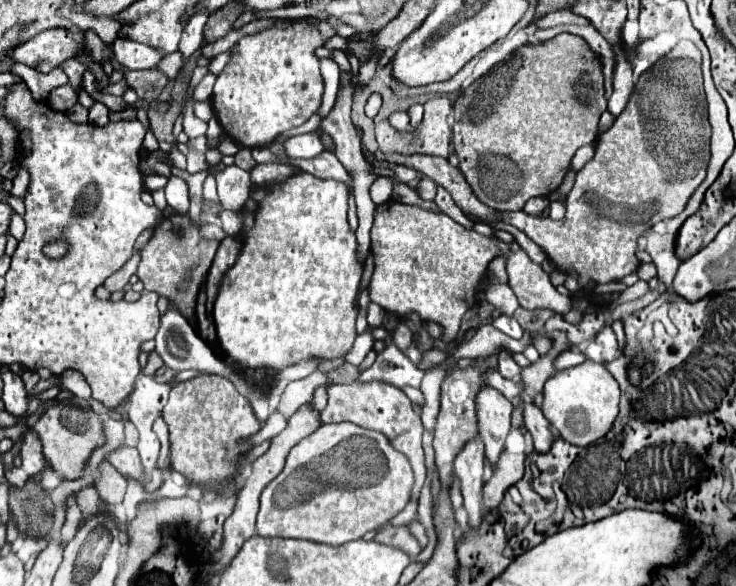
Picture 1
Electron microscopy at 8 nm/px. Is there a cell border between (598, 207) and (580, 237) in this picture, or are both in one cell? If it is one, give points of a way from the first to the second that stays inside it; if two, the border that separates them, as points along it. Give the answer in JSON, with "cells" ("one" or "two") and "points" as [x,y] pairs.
{"cells":"one","points":[[584,221]]}

